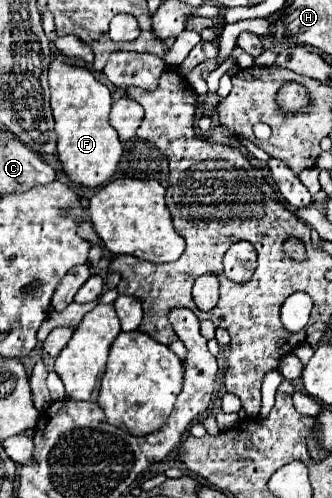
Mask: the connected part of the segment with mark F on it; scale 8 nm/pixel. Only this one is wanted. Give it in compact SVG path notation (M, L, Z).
M61 57L51 59L49 67L49 87L51 87L51 109L55 117L55 135L57 135L57 157L63 163L63 171L69 175L71 181L85 185L85 187L99 187L111 179L119 165L119 157L123 153L123 145L117 137L117 131L111 127L109 111L111 111L111 91L93 77L87 67L65 63Z

